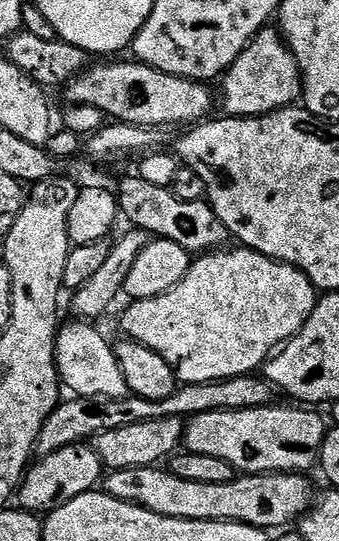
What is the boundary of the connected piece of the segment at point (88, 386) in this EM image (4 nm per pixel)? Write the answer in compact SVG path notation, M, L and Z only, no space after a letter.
M72 318L69 324L61 323L56 334L56 369L61 385L78 396L122 398L129 395L128 383L118 366L113 345L88 322Z

